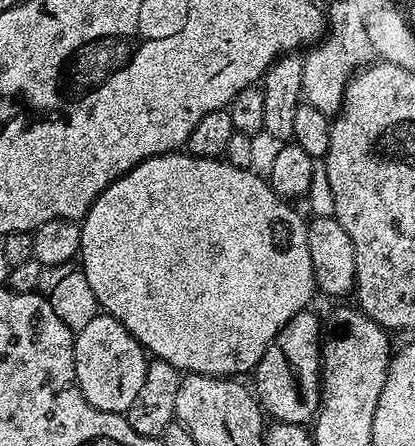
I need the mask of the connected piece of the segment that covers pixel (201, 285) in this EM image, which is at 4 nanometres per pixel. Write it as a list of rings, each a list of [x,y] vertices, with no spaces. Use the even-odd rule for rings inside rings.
[[[187,152],[159,154],[139,162],[134,169],[116,178],[96,197],[80,222],[78,262],[86,280],[90,280],[90,288],[94,288],[100,310],[119,320],[152,358],[166,360],[166,364],[170,364],[177,372],[209,374],[215,378],[244,376],[240,374],[247,370],[248,373],[255,371],[258,360],[274,336],[278,336],[281,328],[296,314],[309,309],[308,301],[318,294],[314,264],[310,260],[310,244],[306,244],[308,227],[305,219],[300,219],[299,212],[288,206],[291,205],[277,196],[267,181],[251,168],[243,170],[227,160],[196,158]]]

